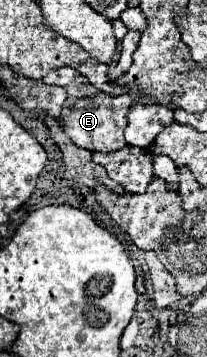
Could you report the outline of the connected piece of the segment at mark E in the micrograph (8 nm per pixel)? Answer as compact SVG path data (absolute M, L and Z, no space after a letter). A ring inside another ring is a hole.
M60 67L52 73L48 73L44 79L44 83L52 83L52 85L60 85L66 89L68 97L64 101L62 107L62 115L60 115L60 123L66 131L66 135L78 145L84 147L88 151L118 151L126 145L124 141L124 127L126 127L126 113L132 107L136 95L134 93L126 93L126 95L104 95L100 89L92 87L76 69L72 67Z

